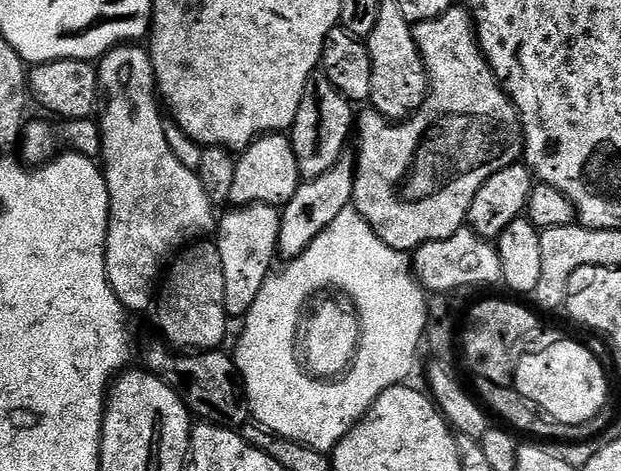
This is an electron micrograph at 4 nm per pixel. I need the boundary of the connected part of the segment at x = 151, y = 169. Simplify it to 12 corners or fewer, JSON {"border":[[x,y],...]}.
{"border":[[148,50],[96,68],[105,268],[126,312],[214,230],[164,136]]}

